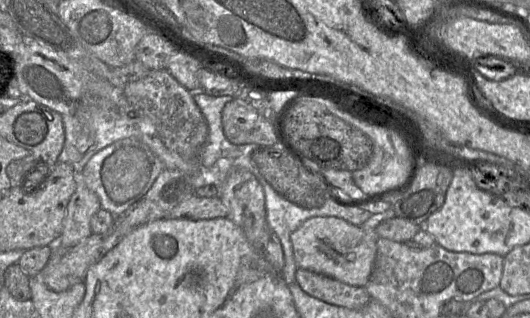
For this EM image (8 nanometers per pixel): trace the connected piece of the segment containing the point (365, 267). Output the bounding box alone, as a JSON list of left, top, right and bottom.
[290,217,377,287]

